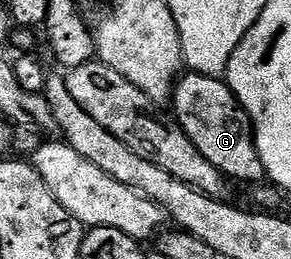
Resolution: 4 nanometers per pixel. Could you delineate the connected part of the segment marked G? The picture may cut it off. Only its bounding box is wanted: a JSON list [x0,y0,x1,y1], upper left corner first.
[170,72,265,184]

